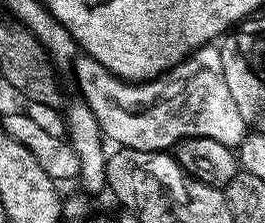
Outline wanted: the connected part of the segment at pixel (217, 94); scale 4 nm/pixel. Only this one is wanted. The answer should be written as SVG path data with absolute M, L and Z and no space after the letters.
M200 45L190 57L174 65L169 73L179 77L175 90L168 97L141 102L139 109L131 113L132 86L128 82L114 77L104 65L97 63L95 57L80 56L73 66L73 76L79 84L78 96L92 109L102 129L102 136L108 142L116 141L116 146L158 153L170 150L184 137L217 139L217 143L239 146L247 136L249 126L245 119L241 119L241 111L237 111L237 103L233 103L233 95L225 83L219 45Z

